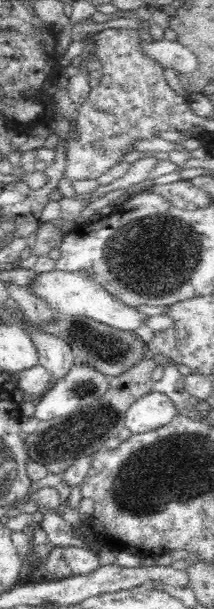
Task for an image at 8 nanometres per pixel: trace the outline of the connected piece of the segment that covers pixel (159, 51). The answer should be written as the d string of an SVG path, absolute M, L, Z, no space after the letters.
M177 40L142 41L141 50L152 61L157 61L165 69L174 69L176 73L190 75L198 67L194 52Z

